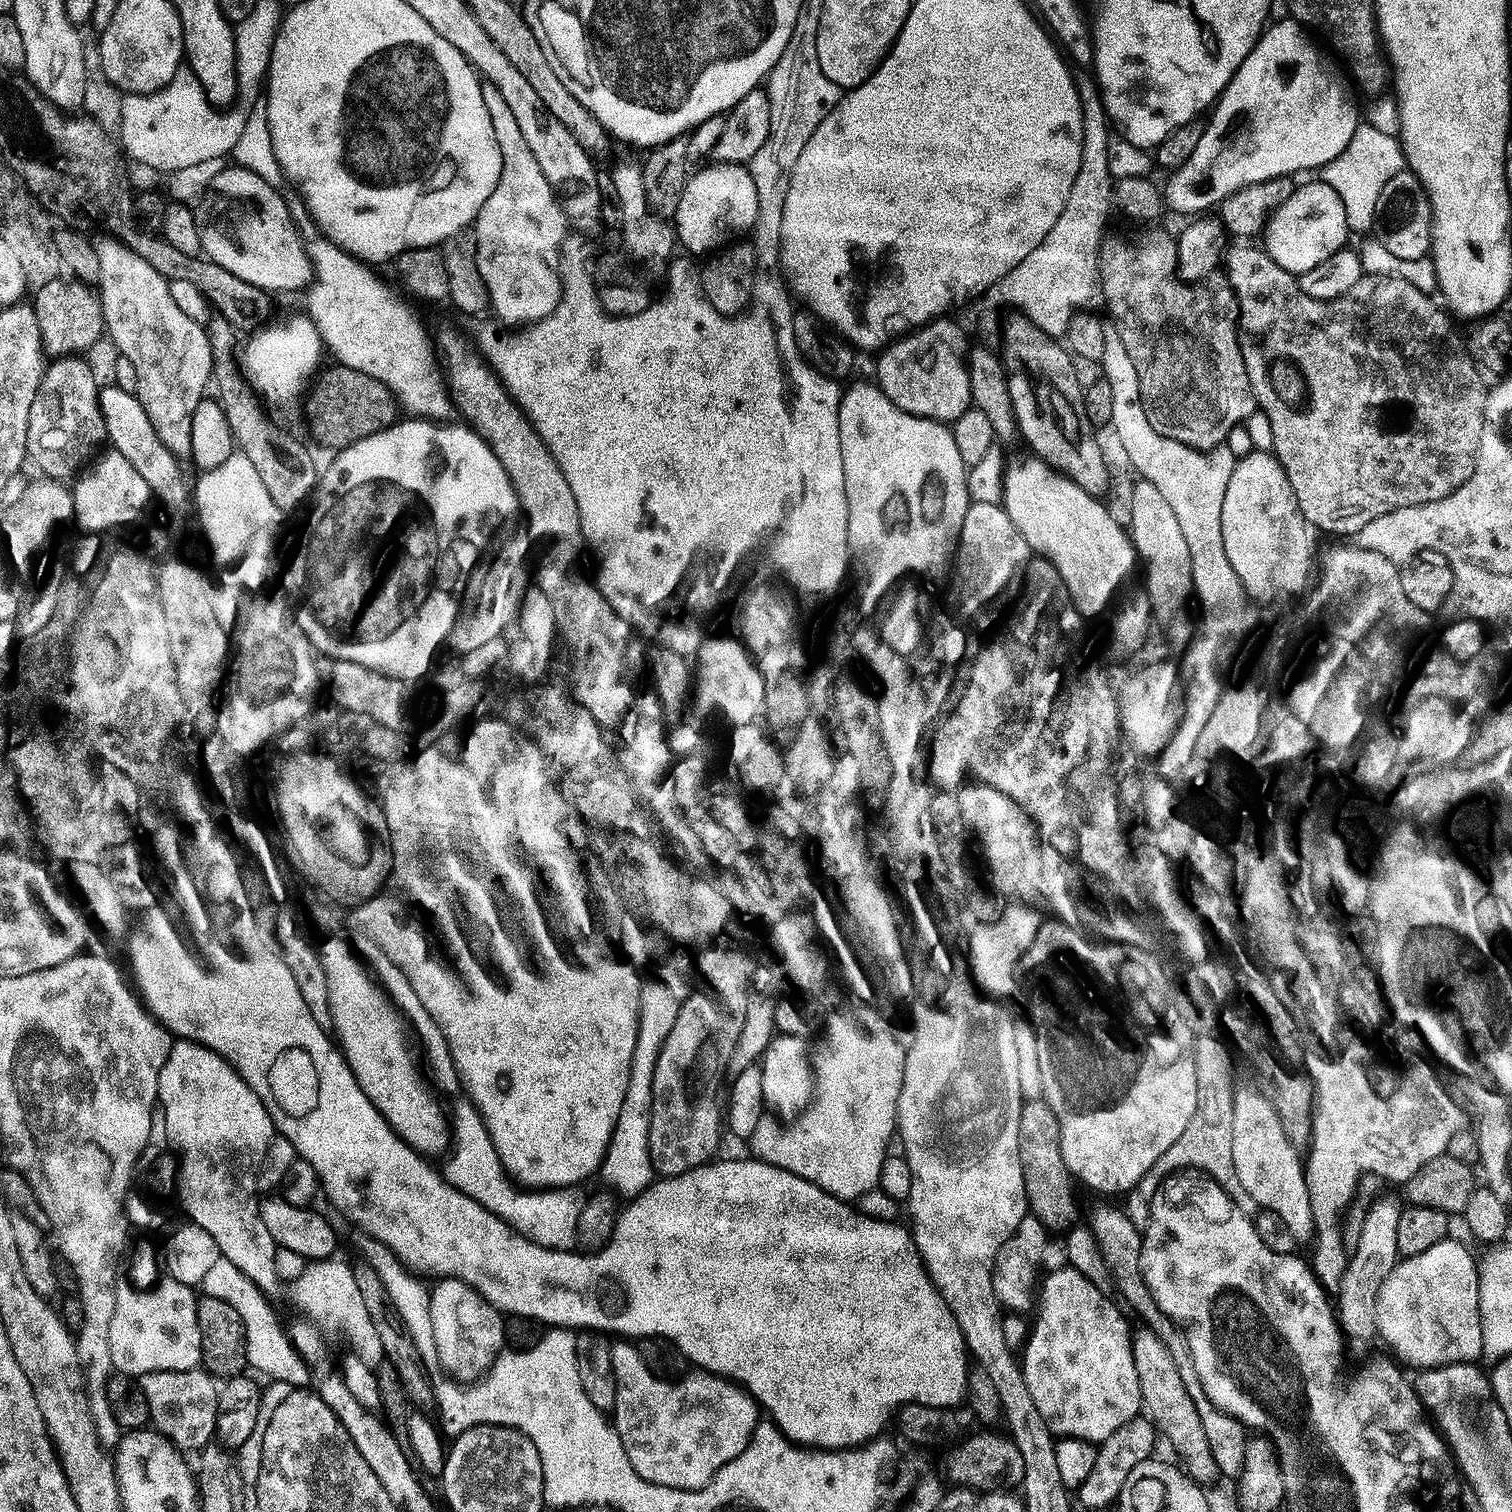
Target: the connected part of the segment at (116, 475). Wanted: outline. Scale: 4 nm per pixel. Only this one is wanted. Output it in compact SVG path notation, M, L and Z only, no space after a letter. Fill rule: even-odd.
M116 449L101 453L91 461L77 477L73 485L75 523L78 522L81 531L89 535L105 535L116 528L132 526L143 520L154 497L150 486L142 478L138 470L131 466ZM77 483L77 484L76 484Z

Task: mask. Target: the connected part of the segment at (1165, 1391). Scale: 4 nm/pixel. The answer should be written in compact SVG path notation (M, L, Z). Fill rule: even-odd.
M1141 1327L1132 1341L1134 1362L1138 1366L1138 1382L1142 1390L1143 1411L1150 1417L1158 1429L1159 1435L1172 1443L1174 1451L1180 1455L1179 1463L1197 1484L1209 1486L1221 1479L1218 1462L1214 1462L1214 1450L1210 1450L1210 1442L1206 1439L1206 1430L1202 1427L1202 1418L1198 1418L1198 1408L1190 1394L1186 1394L1186 1386L1182 1382L1182 1374L1178 1374L1178 1366L1174 1366L1174 1358L1170 1358L1170 1350L1149 1328Z

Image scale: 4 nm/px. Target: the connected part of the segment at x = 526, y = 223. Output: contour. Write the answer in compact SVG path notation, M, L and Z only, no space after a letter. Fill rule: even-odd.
M490 83L484 84L484 97L490 122L494 122L494 138L498 138L498 150L502 150L502 178L476 218L476 264L480 268L480 280L488 290L491 311L496 311L497 318L508 324L520 324L516 326L531 326L552 314L564 297L562 261L570 225L564 215L564 207L556 199L556 191L552 189L550 182L546 182L546 174L542 174L542 166L538 166L538 158L534 158L530 151L530 145L526 143L526 137L522 135L506 98L502 98L500 91Z

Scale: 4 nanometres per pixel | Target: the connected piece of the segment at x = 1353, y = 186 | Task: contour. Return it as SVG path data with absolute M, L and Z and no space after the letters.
M1362 124L1355 132L1350 146L1338 159L1323 169L1323 183L1331 186L1346 206L1348 227L1351 233L1371 233L1375 229L1378 199L1381 198L1382 191L1390 179L1397 177L1400 172L1405 171L1406 167L1404 149L1397 137L1392 138L1370 125Z

